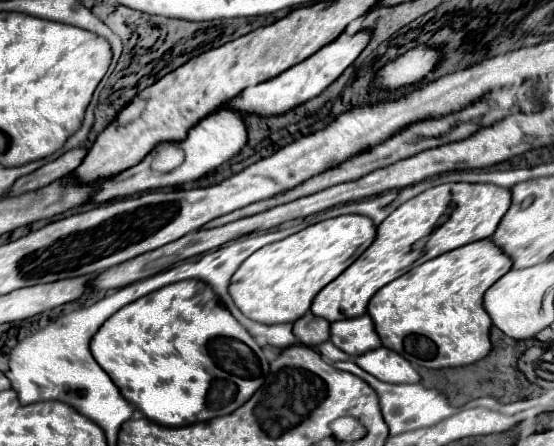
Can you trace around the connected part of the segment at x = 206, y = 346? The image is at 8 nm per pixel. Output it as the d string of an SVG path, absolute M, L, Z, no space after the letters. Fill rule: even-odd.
M178 281L154 291L116 311L92 337L90 351L98 365L110 375L126 401L134 403L148 419L182 427L228 415L242 407L264 383L268 361L252 335L230 315L216 293L202 281ZM212 405L220 409L210 411Z

